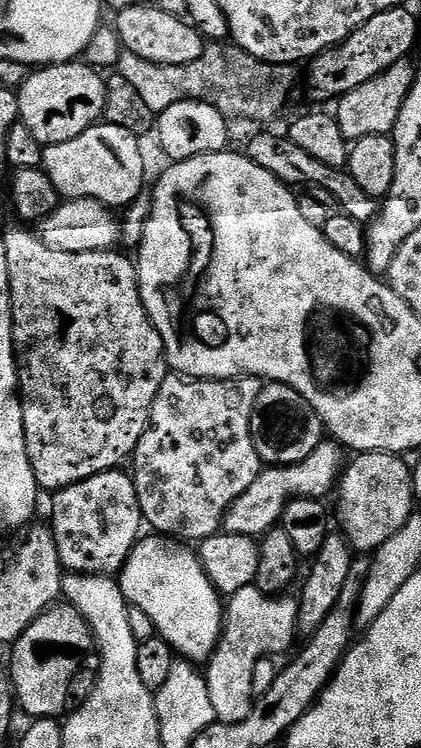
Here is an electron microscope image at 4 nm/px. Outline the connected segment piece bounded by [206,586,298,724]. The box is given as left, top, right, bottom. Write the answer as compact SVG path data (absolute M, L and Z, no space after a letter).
M255 586L238 590L227 601L220 641L206 661L210 703L221 724L237 724L254 711L251 683L254 666L264 657L275 657L298 640L298 599L292 594L268 595Z

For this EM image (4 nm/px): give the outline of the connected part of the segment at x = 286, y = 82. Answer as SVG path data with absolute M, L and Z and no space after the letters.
M212 42L205 47L204 53L194 62L182 62L178 66L159 64L158 62L146 62L146 58L138 58L138 54L121 51L120 60L117 61L115 71L134 91L142 97L142 102L150 106L153 114L159 114L170 110L170 106L178 106L178 102L193 100L214 106L229 121L235 120L272 120L288 104L292 96L292 87L296 84L297 69L291 64L271 64L265 60L254 58L246 54L246 50L236 47L231 42Z

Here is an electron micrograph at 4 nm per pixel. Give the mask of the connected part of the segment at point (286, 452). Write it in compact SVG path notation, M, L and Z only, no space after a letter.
M271 382L261 387L254 402L248 433L254 442L254 450L258 450L261 461L268 466L302 462L310 458L310 454L314 454L314 450L318 450L318 446L326 440L324 423L322 418L318 418L314 406L310 406L310 402L306 402L298 390Z

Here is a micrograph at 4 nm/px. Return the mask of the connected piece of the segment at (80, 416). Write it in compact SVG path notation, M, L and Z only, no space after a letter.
M31 227L8 228L2 232L6 242L6 266L10 278L10 298L12 299L12 344L16 348L16 367L20 377L20 405L22 406L22 422L26 434L26 454L30 458L30 466L34 470L34 478L41 489L48 494L55 494L61 488L74 486L86 478L94 478L94 474L110 472L121 467L120 464L135 453L142 434L146 434L150 414L154 406L154 398L158 398L158 390L162 382L170 374L166 350L162 342L162 334L150 322L146 314L146 306L140 297L140 287L136 277L136 266L131 259L123 256L120 250L107 252L67 252L54 250L42 242Z

